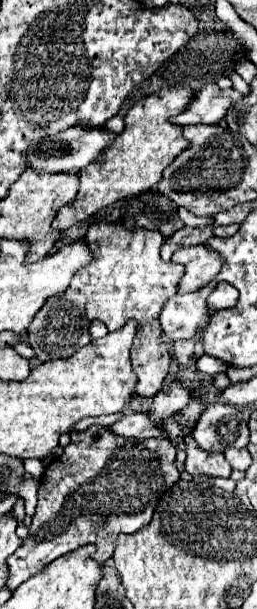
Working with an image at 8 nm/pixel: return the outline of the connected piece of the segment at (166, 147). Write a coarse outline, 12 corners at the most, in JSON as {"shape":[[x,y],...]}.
{"shape":[[192,89],[136,101],[124,131],[78,171],[52,229],[140,195],[186,149],[168,119]]}

